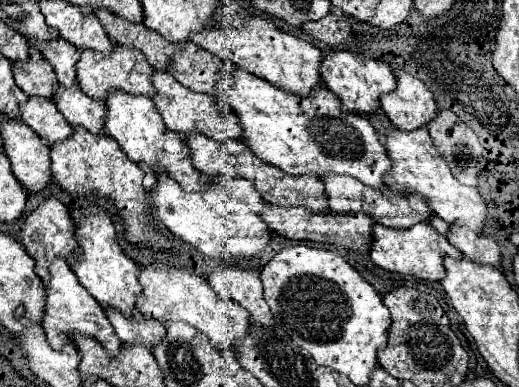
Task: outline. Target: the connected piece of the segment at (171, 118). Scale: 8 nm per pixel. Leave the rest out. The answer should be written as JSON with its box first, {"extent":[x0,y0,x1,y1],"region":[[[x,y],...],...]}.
{"extent":[152,70,242,142],"region":[[[156,70],[152,74],[152,84],[154,84],[154,96],[152,96],[152,102],[156,106],[156,110],[160,112],[160,116],[164,118],[164,124],[166,128],[174,130],[174,132],[180,132],[180,134],[186,134],[186,132],[200,132],[212,140],[220,140],[220,142],[226,142],[226,140],[240,140],[240,134],[242,134],[242,128],[238,124],[238,118],[228,112],[228,110],[220,110],[216,108],[218,102],[214,96],[208,96],[208,94],[200,94],[200,92],[194,92],[186,86],[182,86],[172,74],[168,72],[160,72]]]}

